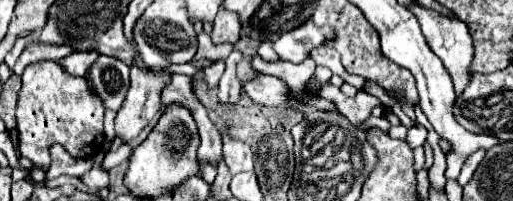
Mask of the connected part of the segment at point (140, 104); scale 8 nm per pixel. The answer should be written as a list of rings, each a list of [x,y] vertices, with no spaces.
[[[131,65],[131,85],[121,109],[117,111],[115,131],[119,137],[133,139],[161,109],[161,91],[169,85],[169,71],[141,71]]]

